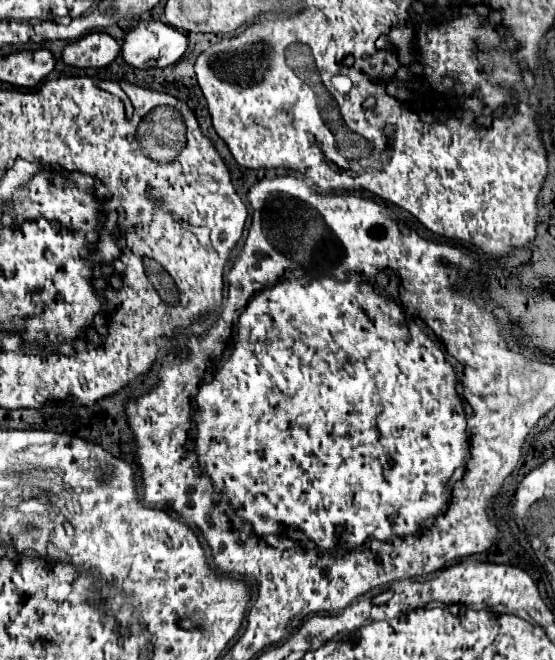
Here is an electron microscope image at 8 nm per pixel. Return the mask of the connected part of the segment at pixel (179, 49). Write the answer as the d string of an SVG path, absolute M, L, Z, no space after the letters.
M140 20L136 26L126 30L120 54L124 62L134 68L166 68L174 64L186 48L188 40L184 32L160 20Z

